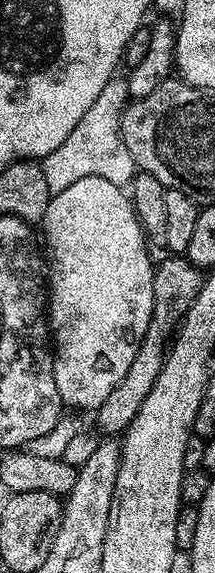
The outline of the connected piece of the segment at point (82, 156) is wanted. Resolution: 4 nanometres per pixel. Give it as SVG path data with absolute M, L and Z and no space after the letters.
M127 79L109 80L102 94L98 94L98 98L94 98L94 102L80 113L78 126L70 130L70 134L57 144L49 156L43 157L46 186L50 186L54 194L66 190L66 186L74 186L74 182L79 182L81 178L91 176L106 178L106 182L121 186L131 185L138 169L120 133L120 119L129 100Z

